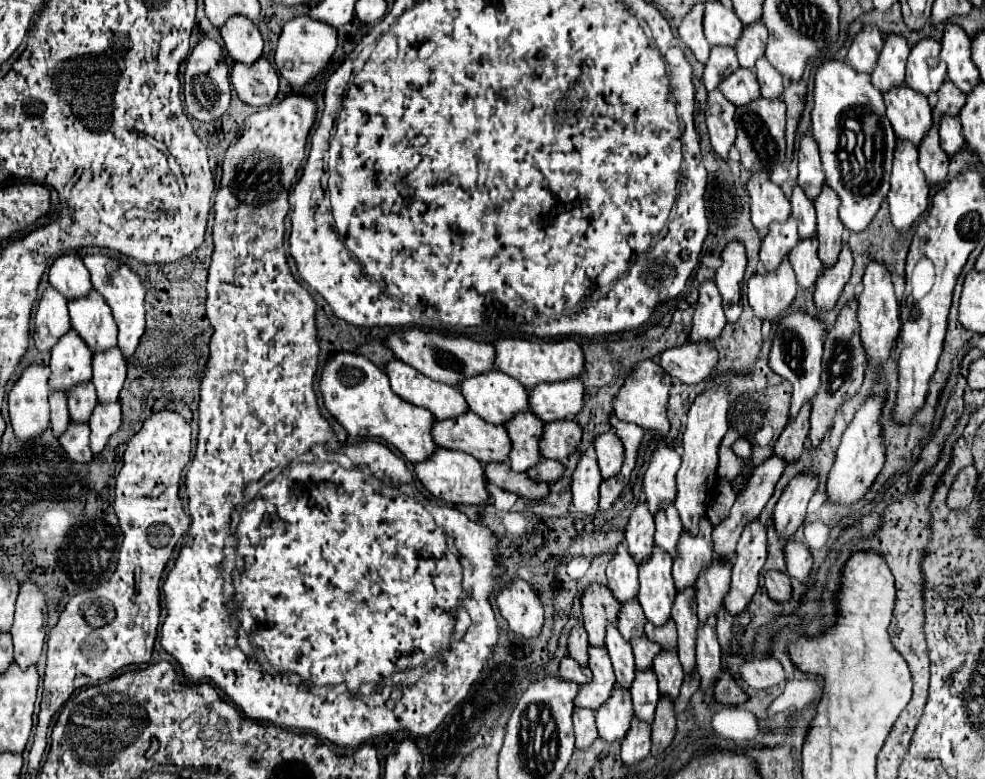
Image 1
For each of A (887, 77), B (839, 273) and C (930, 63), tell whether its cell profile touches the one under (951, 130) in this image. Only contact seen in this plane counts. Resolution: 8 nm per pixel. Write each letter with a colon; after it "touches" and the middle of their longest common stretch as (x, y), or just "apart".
A: apart
B: apart
C: apart

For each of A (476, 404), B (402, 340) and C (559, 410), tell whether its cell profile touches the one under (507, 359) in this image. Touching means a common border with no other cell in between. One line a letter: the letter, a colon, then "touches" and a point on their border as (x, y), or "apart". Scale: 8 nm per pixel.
A: touches (513, 377)
B: touches (495, 355)
C: touches (553, 381)

